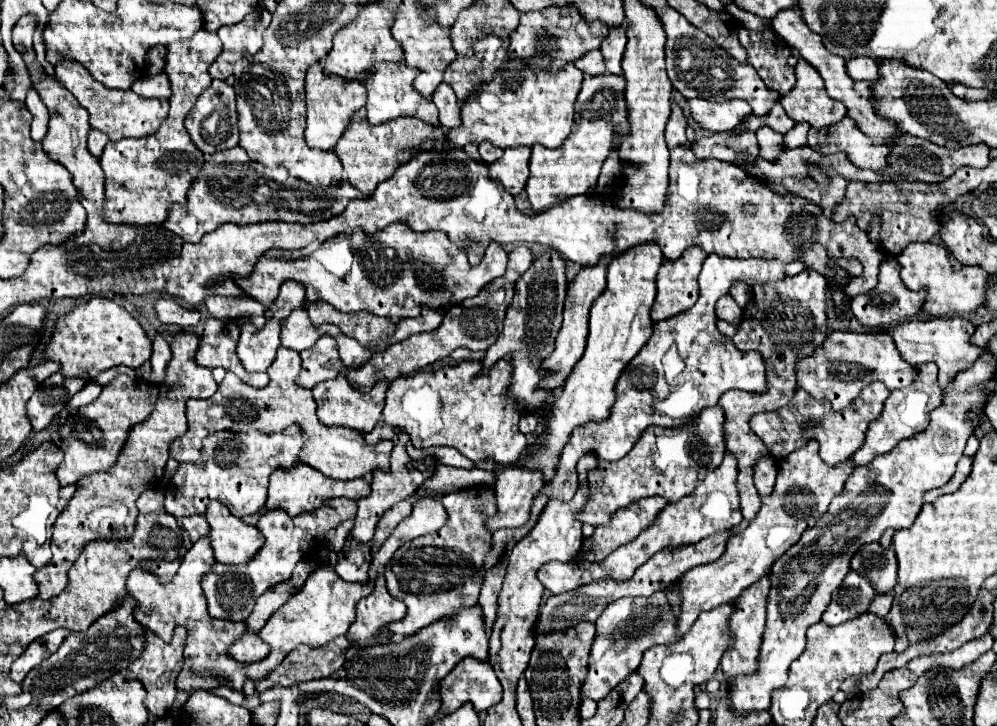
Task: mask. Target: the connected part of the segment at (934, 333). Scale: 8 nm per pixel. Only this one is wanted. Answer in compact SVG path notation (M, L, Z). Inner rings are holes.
M933 318L933 320L911 320L905 322L893 330L889 330L889 334L893 336L897 350L901 356L905 356L905 360L909 364L921 364L921 362L935 362L939 366L939 386L941 390L947 390L955 376L959 372L963 372L965 368L971 368L971 364L975 364L975 360L981 356L981 348L973 346L969 340L975 332L975 326L965 320L965 318Z

